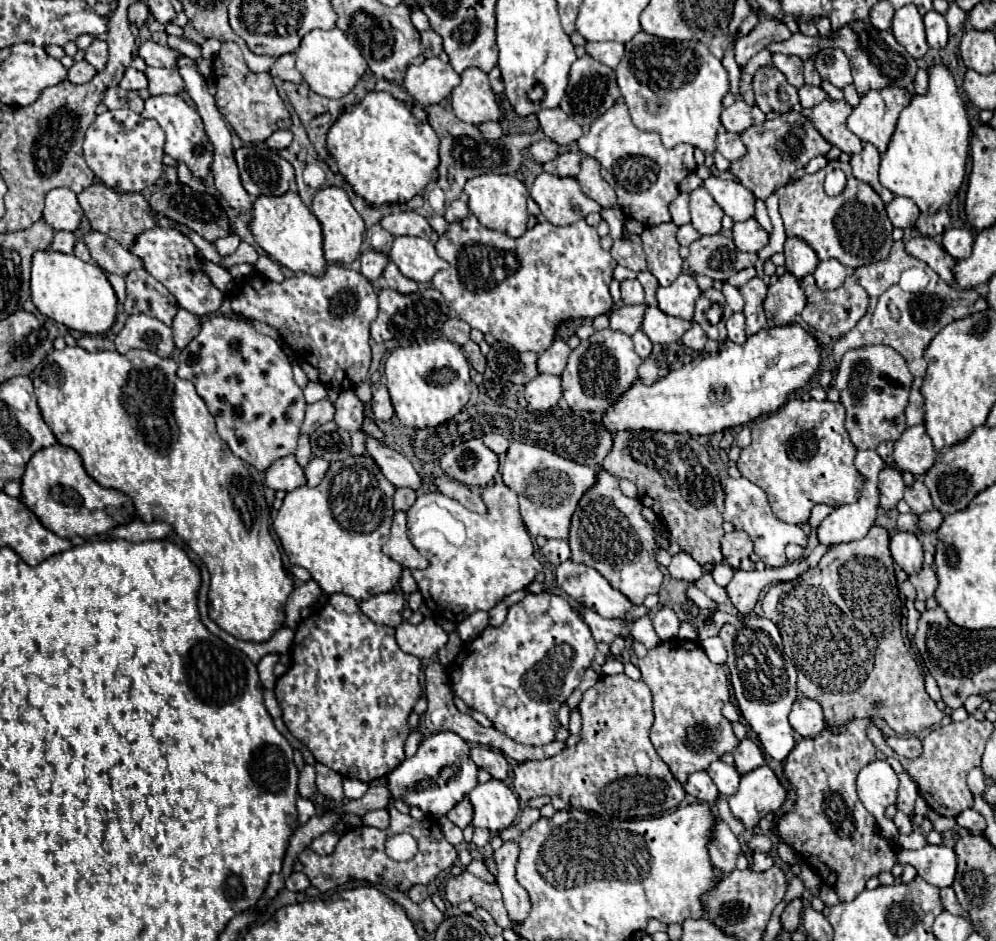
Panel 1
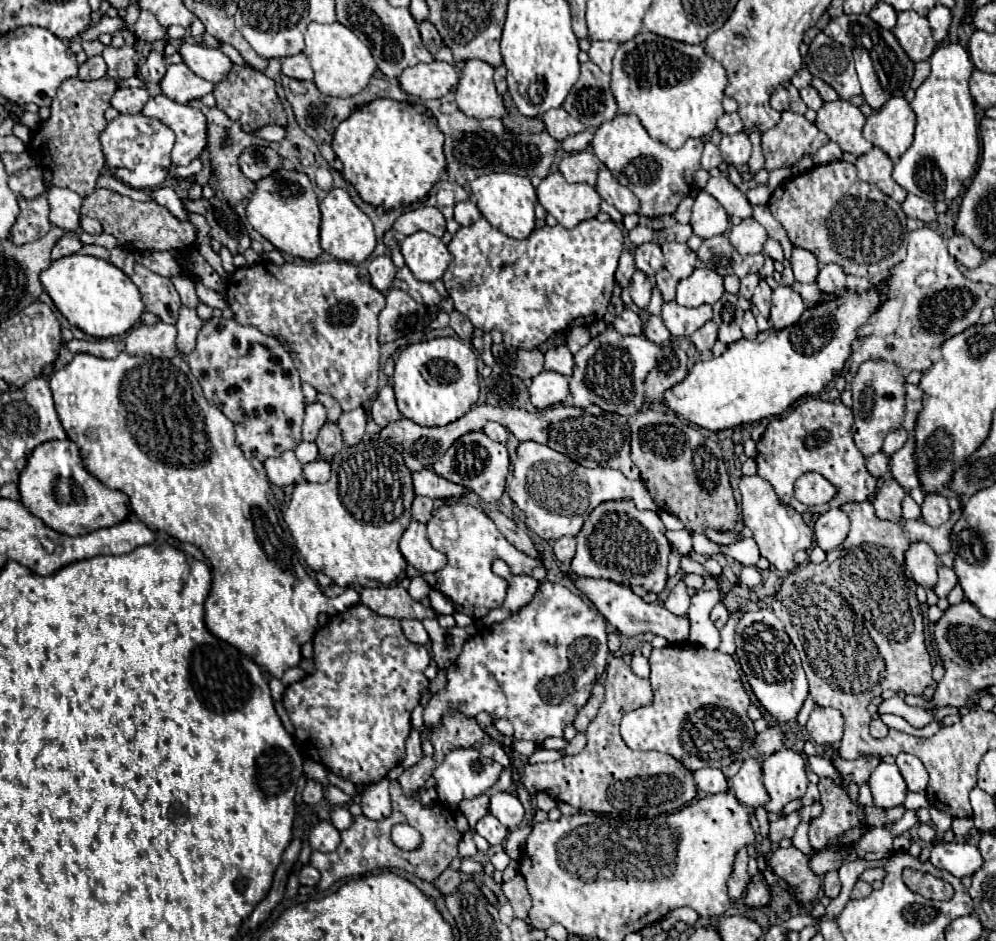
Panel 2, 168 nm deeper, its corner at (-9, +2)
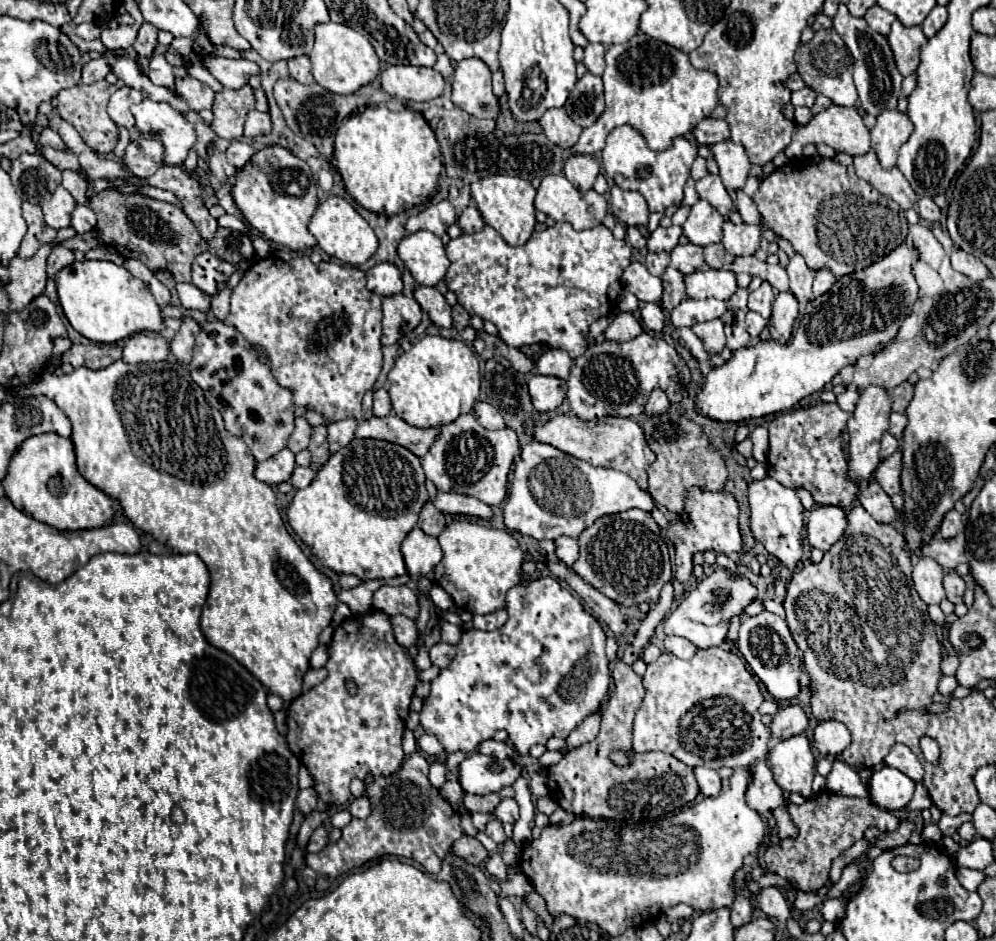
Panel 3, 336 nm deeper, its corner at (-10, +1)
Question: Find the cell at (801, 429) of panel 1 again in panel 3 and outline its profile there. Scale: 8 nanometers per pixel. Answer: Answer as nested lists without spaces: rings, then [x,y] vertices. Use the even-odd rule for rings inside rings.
[[[828,402],[810,404],[776,416],[768,426],[768,476],[786,488],[808,490],[818,506],[850,508],[860,494],[860,486],[856,480],[848,478],[848,454],[844,444],[848,418],[848,412],[844,412],[838,404]]]

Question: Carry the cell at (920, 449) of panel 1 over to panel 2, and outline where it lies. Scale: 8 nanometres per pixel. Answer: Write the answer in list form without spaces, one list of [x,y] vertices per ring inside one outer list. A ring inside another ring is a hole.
[[[909,439],[899,451],[895,451],[889,459],[889,469],[891,469],[891,475],[893,479],[905,489],[905,491],[911,491],[915,487],[919,487],[919,481],[917,481],[917,463],[915,463],[915,457],[913,457],[913,447],[915,447],[915,441]]]

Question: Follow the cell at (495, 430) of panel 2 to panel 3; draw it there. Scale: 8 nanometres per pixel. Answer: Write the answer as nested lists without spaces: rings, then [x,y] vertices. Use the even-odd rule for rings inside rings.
[[[478,402],[474,416],[476,416],[478,424],[488,428],[488,430],[502,430],[502,428],[506,428],[504,418],[500,416],[500,412],[494,406],[486,404],[486,402]]]

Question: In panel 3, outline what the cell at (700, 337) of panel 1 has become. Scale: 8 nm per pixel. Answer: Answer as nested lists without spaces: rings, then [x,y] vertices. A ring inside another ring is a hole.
[[[710,320],[710,322],[702,322],[702,324],[694,324],[692,332],[702,340],[704,350],[710,356],[716,356],[722,352],[726,338],[724,338],[724,326],[720,320]]]

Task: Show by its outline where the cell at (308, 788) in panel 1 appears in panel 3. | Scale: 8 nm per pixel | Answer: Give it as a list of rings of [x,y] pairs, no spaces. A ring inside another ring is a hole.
[[[314,788],[300,790],[296,804],[298,804],[298,808],[300,808],[302,814],[310,814],[310,812],[314,812],[316,806],[318,806],[318,794],[316,794],[316,790],[314,790]]]

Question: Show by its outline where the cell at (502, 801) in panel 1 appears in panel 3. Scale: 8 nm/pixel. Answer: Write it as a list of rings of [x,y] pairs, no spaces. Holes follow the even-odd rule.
[[[502,798],[502,802],[494,810],[496,818],[504,824],[514,824],[518,820],[518,804],[514,798]]]

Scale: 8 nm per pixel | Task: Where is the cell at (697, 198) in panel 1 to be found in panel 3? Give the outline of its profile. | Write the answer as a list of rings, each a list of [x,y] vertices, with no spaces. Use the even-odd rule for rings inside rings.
[[[698,200],[692,206],[690,216],[682,228],[684,236],[692,244],[708,246],[722,240],[722,224],[724,224],[722,214],[708,200]]]

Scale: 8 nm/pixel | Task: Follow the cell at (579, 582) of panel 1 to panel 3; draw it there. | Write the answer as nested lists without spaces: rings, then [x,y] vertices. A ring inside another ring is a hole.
[[[720,568],[712,576],[704,578],[698,588],[694,588],[682,604],[666,616],[664,634],[676,634],[688,638],[696,648],[710,648],[724,642],[728,632],[728,622],[734,614],[742,614],[744,606],[748,606],[756,596],[756,586],[752,586],[746,578],[734,578],[728,570]]]

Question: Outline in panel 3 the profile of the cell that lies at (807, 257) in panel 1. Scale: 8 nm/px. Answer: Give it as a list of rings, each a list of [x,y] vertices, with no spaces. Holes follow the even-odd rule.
[[[794,254],[790,258],[790,264],[786,266],[788,276],[790,276],[790,290],[792,294],[800,300],[806,302],[812,296],[812,280],[814,280],[814,270],[806,266],[806,260],[800,254]]]

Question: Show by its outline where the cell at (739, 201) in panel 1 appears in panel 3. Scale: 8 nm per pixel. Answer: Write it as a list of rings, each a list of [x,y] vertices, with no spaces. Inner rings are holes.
[[[714,174],[704,176],[702,180],[696,182],[696,190],[698,190],[700,198],[708,200],[708,202],[710,202],[722,216],[728,216],[728,214],[732,212],[734,202],[732,202],[728,190],[724,188],[720,176],[714,176]]]

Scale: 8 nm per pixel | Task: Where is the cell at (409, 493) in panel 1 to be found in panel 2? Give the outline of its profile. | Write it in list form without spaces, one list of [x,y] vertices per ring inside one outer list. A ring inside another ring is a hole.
[[[415,497],[411,509],[413,509],[413,519],[417,519],[419,523],[427,523],[431,519],[435,505],[429,497]]]

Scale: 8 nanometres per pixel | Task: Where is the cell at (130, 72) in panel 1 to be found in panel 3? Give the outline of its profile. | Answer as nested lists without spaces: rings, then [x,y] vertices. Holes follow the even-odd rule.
[[[152,56],[148,78],[150,78],[156,86],[166,86],[166,88],[172,88],[172,86],[174,86],[174,70],[172,70],[172,66],[166,62],[164,56]]]

